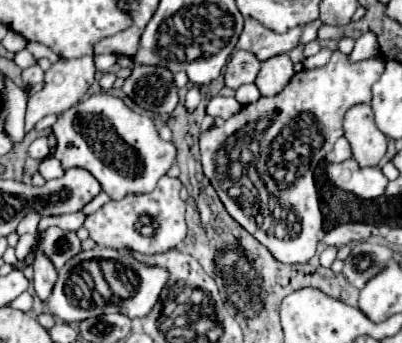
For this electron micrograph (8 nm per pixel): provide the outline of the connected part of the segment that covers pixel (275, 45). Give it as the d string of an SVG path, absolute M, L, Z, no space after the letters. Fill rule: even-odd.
M245 18L245 28L239 36L237 48L253 52L263 62L277 54L291 52L295 46L299 46L301 34L303 34L303 26L295 26L285 34L275 34L273 30L259 24L257 20Z

